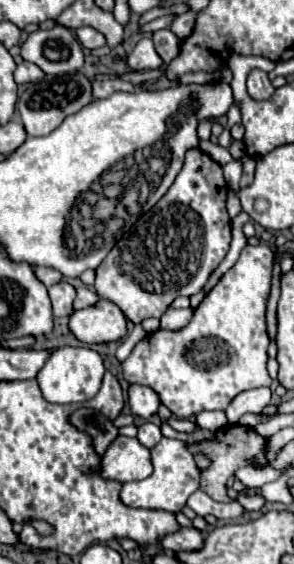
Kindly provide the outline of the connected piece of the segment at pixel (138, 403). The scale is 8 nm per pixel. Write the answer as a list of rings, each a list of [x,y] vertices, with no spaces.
[[[131,384],[129,386],[129,406],[133,410],[133,414],[143,416],[143,418],[151,418],[153,414],[157,414],[159,408],[159,396],[155,394],[155,390],[141,386],[141,384]]]

